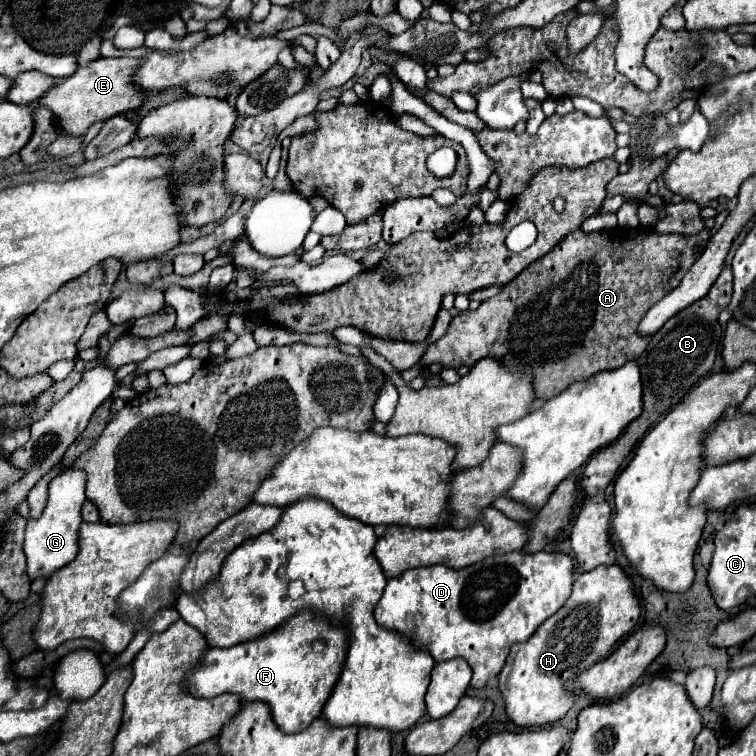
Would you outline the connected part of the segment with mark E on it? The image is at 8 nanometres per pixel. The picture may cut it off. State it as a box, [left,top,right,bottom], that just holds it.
[42,58,144,136]

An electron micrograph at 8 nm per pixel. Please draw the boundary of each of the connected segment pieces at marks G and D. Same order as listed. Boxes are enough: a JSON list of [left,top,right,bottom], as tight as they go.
[[24,470,86,578],[374,550,574,688]]

